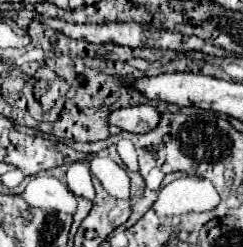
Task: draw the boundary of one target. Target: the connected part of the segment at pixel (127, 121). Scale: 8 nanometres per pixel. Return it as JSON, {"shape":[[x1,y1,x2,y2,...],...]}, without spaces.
{"shape":[[151,105,123,107,123,109,111,111,111,115,107,117,107,123,119,127,121,131,145,133,145,131,151,131,159,123,159,111]]}

